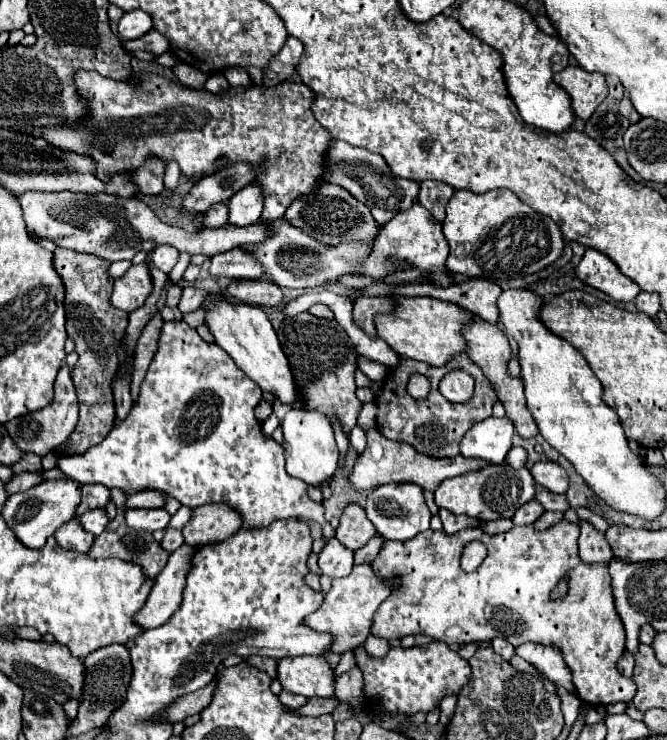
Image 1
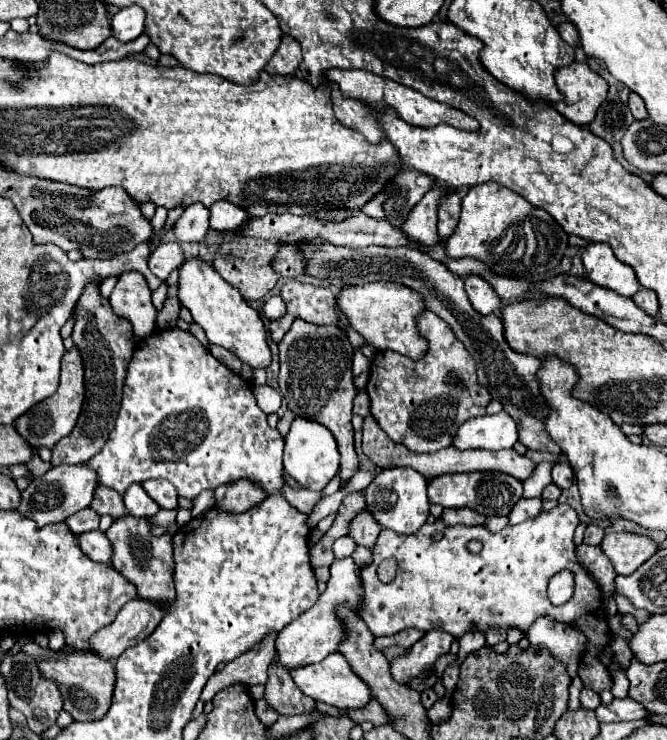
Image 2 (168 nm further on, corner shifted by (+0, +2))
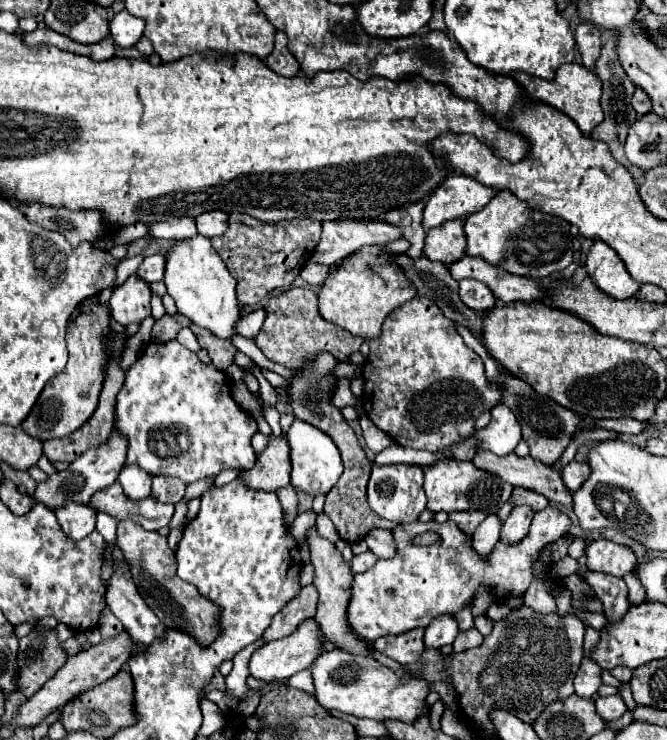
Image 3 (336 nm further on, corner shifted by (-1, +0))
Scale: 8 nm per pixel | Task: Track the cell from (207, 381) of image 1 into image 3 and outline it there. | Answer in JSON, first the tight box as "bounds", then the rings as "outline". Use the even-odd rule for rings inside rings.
{"bounds":[116,339,258,485],"outline":[[[176,339],[166,343],[148,343],[138,361],[126,371],[126,381],[116,401],[116,429],[128,441],[128,457],[124,465],[136,465],[148,475],[178,477],[186,485],[206,477],[216,477],[226,469],[252,469],[256,451],[252,449],[252,435],[258,433],[258,423],[232,397],[232,381],[212,363],[206,365],[198,355]]]}

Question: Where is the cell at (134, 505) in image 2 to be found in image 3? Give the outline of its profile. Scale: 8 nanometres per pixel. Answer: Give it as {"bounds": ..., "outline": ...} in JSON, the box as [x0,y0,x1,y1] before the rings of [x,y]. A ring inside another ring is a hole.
{"bounds":[118,467,150,501],"outline":[[[124,467],[118,477],[120,485],[124,487],[124,493],[132,501],[142,501],[150,497],[150,479],[140,471],[140,467]]]}

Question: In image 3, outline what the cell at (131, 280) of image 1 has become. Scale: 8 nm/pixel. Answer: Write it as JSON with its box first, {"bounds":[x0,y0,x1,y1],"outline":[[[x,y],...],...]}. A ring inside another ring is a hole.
{"bounds":[110,275,150,325],"outline":[[[130,275],[122,285],[118,285],[110,297],[112,317],[120,325],[142,323],[150,315],[150,285],[140,277]]]}

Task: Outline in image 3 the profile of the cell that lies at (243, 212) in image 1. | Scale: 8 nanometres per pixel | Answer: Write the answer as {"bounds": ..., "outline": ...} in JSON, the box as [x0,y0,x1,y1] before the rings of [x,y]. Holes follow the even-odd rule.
{"bounds":[196,211,228,239],"outline":[[[208,211],[200,217],[196,217],[196,227],[198,227],[198,233],[208,237],[208,239],[224,235],[224,231],[228,229],[228,213]]]}

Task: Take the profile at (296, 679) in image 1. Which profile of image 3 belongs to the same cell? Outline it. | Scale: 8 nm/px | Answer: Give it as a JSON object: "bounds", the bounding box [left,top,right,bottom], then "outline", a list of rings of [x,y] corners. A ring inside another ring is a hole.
{"bounds":[312,649,428,723],"outline":[[[334,649],[322,653],[316,663],[312,663],[312,679],[314,679],[314,697],[318,703],[332,711],[342,711],[354,715],[358,719],[400,719],[412,723],[426,709],[428,681],[424,679],[398,679],[386,665],[374,661],[372,657],[356,657],[346,651]]]}

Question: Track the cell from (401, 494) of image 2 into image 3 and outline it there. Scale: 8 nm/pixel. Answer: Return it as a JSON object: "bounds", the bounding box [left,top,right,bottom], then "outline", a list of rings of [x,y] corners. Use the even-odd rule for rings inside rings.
{"bounds":[368,465,426,523],"outline":[[[396,465],[396,467],[372,467],[368,481],[368,503],[374,513],[394,523],[414,523],[426,509],[426,495],[422,491],[424,471],[418,465]]]}

